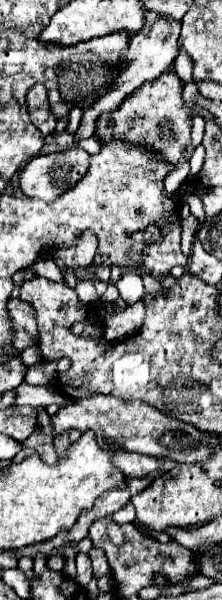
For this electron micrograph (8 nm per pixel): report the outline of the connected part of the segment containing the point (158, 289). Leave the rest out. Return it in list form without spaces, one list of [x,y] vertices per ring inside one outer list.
[[[143,275],[143,284],[145,287],[145,290],[149,290],[149,292],[153,294],[163,294],[166,293],[169,289],[163,288],[158,280],[157,276],[154,275]]]

